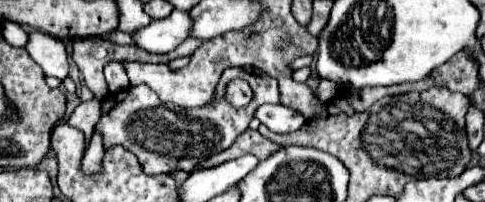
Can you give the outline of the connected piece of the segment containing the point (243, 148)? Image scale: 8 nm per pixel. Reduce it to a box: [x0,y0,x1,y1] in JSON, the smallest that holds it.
[194,130,280,170]

